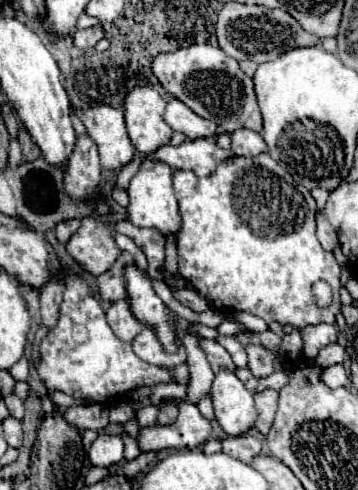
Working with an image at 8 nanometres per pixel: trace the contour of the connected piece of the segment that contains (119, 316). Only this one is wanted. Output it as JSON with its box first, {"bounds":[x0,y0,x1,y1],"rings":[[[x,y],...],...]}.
{"bounds":[107,299,143,343],"rings":[[[127,299],[115,301],[109,309],[107,309],[107,323],[113,329],[113,333],[125,341],[131,343],[135,339],[135,335],[143,329],[143,323],[139,323],[133,313],[129,311],[129,303]]]}

